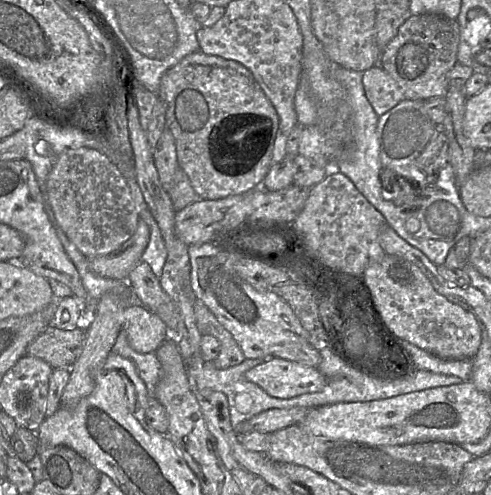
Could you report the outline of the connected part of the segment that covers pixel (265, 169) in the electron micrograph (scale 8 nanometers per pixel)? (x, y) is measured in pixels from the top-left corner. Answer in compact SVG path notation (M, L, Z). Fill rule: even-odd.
M199 50L163 74L156 94L166 104L166 128L175 139L178 166L188 177L198 199L216 200L252 192L262 186L272 166L279 117L247 68Z

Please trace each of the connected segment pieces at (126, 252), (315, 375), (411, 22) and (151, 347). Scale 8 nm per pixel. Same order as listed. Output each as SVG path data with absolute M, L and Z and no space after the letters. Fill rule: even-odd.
M139 219L135 233L113 253L88 258L90 269L103 278L126 280L142 261L150 237L148 224Z
M279 357L268 358L247 370L245 378L280 399L319 392L329 381L315 367Z
M439 14L410 15L382 50L379 64L397 82L404 98L428 101L446 96L448 73L458 63L458 46L456 20Z
M128 305L123 311L123 330L131 348L140 353L155 353L170 339L170 333L157 314L140 305Z

